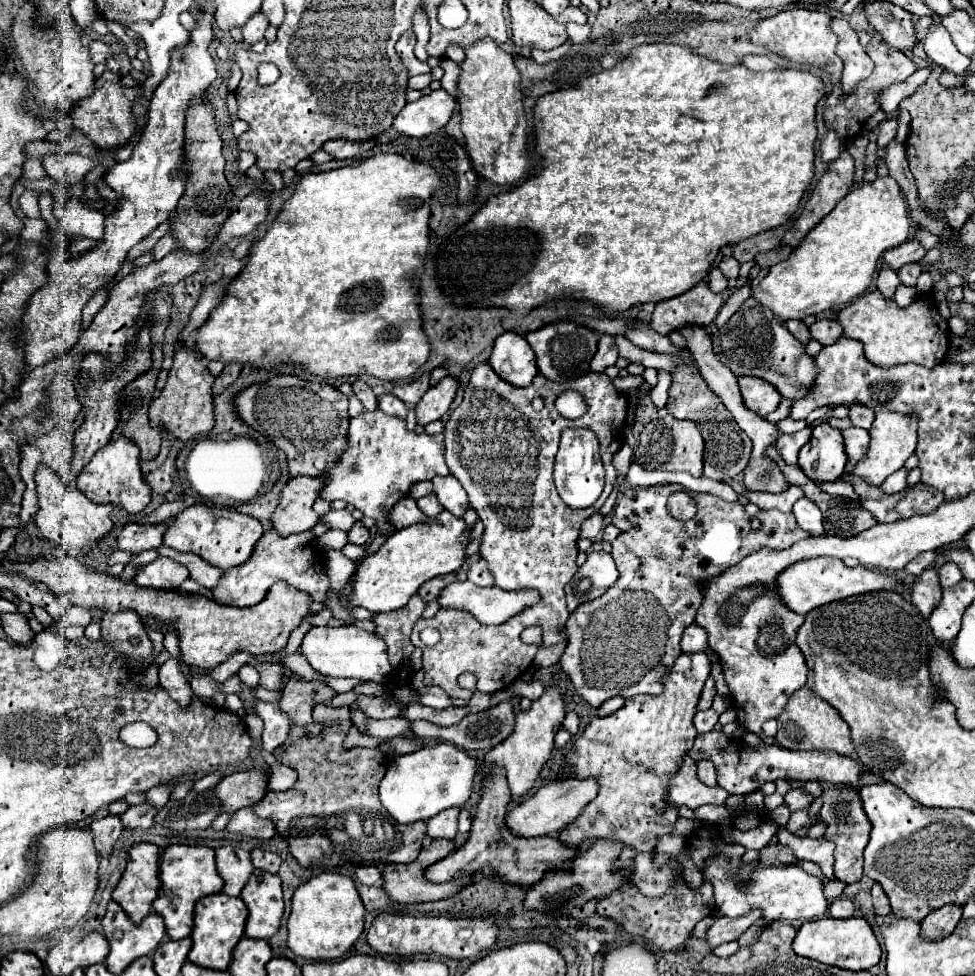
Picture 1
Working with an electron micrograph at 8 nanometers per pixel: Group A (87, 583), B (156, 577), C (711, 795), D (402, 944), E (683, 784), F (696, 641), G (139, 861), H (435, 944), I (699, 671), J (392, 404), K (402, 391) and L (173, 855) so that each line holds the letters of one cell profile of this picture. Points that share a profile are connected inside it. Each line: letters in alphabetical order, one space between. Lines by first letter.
A
B
C E
D H
F
G
I
J
K
L

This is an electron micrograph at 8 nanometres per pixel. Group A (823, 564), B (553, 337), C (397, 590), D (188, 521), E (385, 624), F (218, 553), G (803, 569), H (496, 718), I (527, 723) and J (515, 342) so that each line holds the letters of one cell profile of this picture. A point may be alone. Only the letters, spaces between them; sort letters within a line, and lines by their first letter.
A G
B
C
D F
E
H
I
J

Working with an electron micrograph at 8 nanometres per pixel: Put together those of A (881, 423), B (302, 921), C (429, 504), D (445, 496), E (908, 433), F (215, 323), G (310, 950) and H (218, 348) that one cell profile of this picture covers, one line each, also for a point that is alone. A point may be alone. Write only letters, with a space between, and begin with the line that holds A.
A E
B G
C
D
F H

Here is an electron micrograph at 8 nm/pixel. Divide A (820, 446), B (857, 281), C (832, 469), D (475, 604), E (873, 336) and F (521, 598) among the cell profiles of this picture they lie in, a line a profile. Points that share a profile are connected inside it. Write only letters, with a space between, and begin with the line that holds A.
A C
B
D F
E

